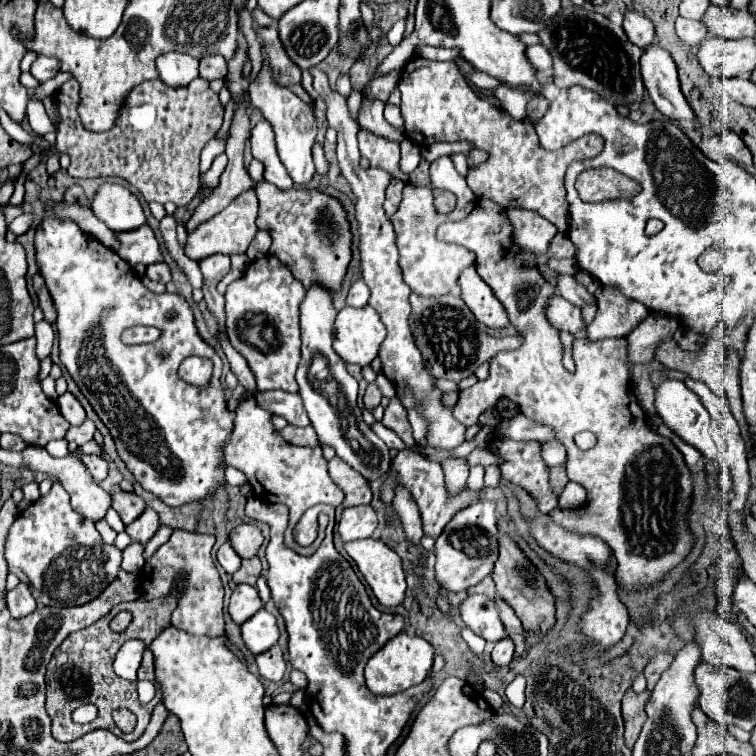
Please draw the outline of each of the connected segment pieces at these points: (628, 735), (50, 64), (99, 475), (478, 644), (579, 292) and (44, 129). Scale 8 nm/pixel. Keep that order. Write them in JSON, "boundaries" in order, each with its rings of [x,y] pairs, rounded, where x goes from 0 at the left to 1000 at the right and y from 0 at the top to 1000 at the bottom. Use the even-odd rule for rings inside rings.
{"boundaries":[[[[832,913],[824,921],[824,952],[827,952],[827,984],[837,989],[851,958],[853,958],[853,931],[858,926],[858,915],[840,918]]],[[[52,74],[52,77],[41,85],[41,98],[44,98],[52,108],[67,106],[70,101],[75,101],[75,98],[78,98],[78,82],[75,82],[73,77]]],[[[120,601],[120,603],[110,603],[110,614],[115,616],[115,622],[120,624],[120,630],[126,632],[126,638],[134,638],[142,630],[142,611],[139,606]]],[[[615,828],[610,832],[610,841],[627,865],[634,866],[640,861],[643,848],[622,835],[619,829]]],[[[739,362],[737,368],[737,386],[739,392],[745,392],[747,397],[753,397],[761,405],[771,405],[779,399],[787,399],[784,389],[779,389],[771,376],[763,376],[763,370],[758,370],[755,362]]],[[[38,132],[38,138],[36,138],[36,159],[38,159],[44,175],[49,175],[52,180],[60,180],[62,175],[73,175],[73,164],[62,153],[60,140],[54,135],[49,135],[49,132]]]]}

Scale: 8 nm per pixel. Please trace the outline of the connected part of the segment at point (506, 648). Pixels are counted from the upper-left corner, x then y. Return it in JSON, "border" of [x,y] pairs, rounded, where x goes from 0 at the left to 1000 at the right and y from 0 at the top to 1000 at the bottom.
{"border":[[[673,841],[665,844],[665,847],[660,847],[652,854],[652,860],[649,860],[652,878],[655,881],[671,881],[676,876],[676,870],[679,870],[679,860],[681,860],[681,852],[679,852],[679,847]]]}

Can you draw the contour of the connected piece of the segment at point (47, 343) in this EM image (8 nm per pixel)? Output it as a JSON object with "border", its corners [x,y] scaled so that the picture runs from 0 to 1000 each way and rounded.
{"border":[[[54,423],[52,429],[46,429],[46,447],[49,447],[49,474],[52,476],[60,476],[65,468],[67,468],[67,460],[70,460],[70,434],[67,429],[62,429],[60,423]]]}

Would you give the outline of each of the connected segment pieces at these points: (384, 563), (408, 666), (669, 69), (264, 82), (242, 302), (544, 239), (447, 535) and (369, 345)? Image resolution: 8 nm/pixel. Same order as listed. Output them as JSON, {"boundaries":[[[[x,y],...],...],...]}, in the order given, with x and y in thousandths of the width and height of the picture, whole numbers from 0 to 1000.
{"boundaries":[[[[483,712],[459,717],[456,728],[470,741],[504,802],[515,804],[533,796],[538,778],[533,746],[512,720],[504,714]]],[[[528,836],[515,852],[509,852],[501,862],[496,862],[483,881],[483,905],[493,918],[525,918],[544,907],[557,905],[573,881],[573,854],[554,844],[541,841],[538,836]]],[[[864,56],[864,63],[851,66],[848,101],[853,119],[861,124],[861,132],[874,151],[898,161],[919,159],[919,151],[901,122],[893,82],[869,56]]],[[[348,74],[348,87],[345,87],[343,101],[329,114],[329,127],[332,127],[332,140],[345,146],[348,156],[364,172],[366,201],[369,201],[369,209],[372,209],[374,220],[380,222],[382,233],[393,243],[406,243],[417,230],[417,217],[411,209],[411,193],[414,193],[417,180],[419,180],[419,161],[417,161],[414,146],[403,143],[403,135],[396,127],[390,127],[388,122],[382,122],[382,116],[366,111],[366,106],[361,103],[356,79],[351,74]]],[[[351,339],[327,352],[324,362],[298,386],[298,434],[308,460],[327,476],[340,500],[340,516],[393,519],[390,489],[398,476],[396,402],[403,381],[364,339]]],[[[673,275],[671,286],[681,299],[681,317],[687,325],[708,336],[724,333],[726,320],[737,310],[737,302],[726,296],[726,291],[710,286],[710,280],[697,280],[692,275]]],[[[631,661],[604,677],[575,717],[575,765],[589,780],[618,780],[652,757],[657,743],[657,677],[652,661]]],[[[491,405],[448,410],[443,423],[443,466],[462,481],[485,484],[501,468],[512,439]]]]}

